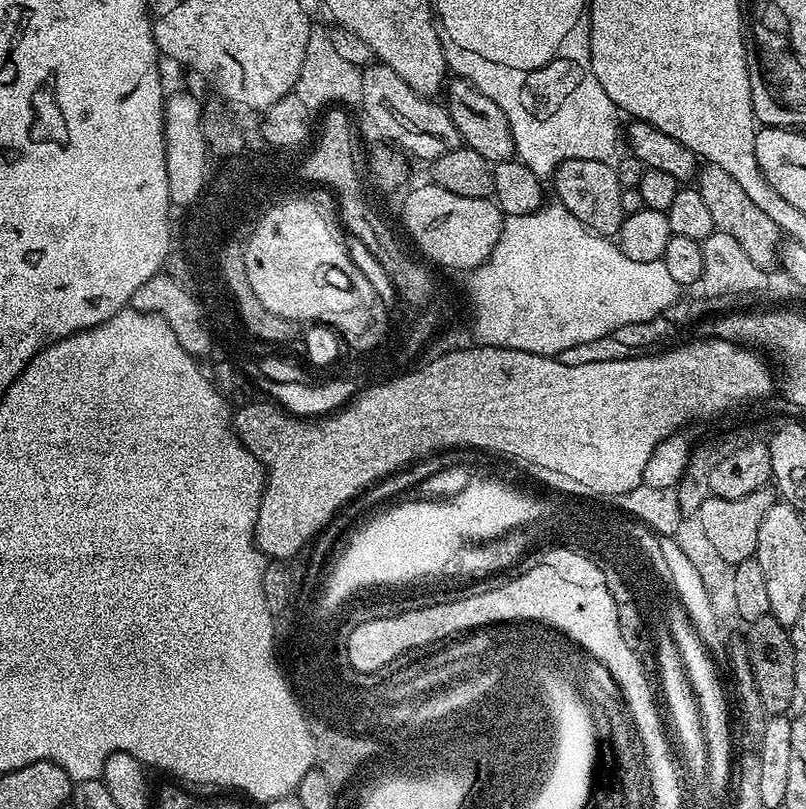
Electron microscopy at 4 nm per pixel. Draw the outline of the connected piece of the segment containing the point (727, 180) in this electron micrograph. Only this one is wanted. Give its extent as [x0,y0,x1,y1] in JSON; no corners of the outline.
[694,163,782,270]

